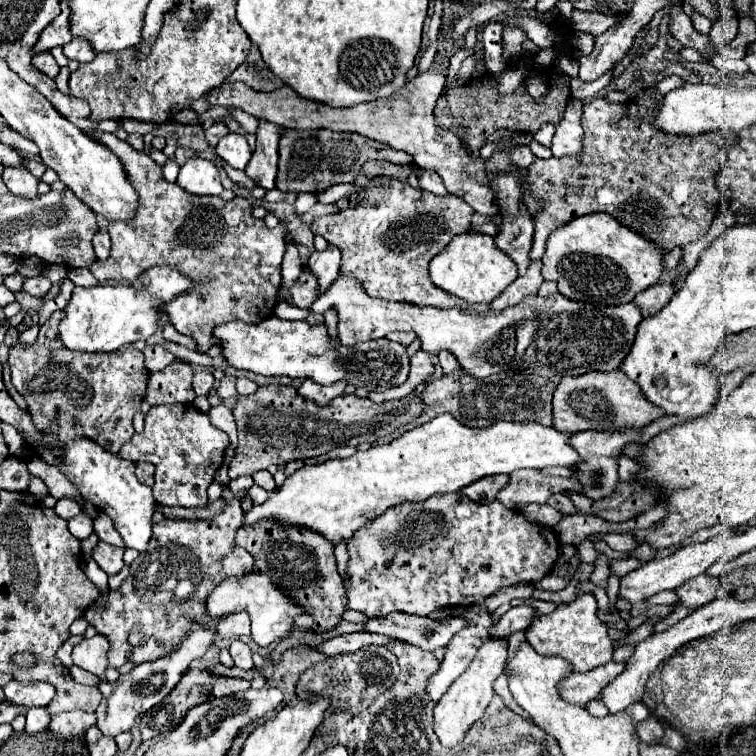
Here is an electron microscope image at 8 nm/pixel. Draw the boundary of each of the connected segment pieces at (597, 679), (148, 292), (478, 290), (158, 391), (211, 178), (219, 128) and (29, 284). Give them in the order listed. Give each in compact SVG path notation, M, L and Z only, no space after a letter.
M608 662L600 668L594 668L592 672L576 672L572 674L568 680L564 680L564 684L560 684L560 692L564 696L564 700L568 702L578 702L578 704L588 704L590 700L594 700L616 676L620 676L620 672L624 672L626 662Z
M156 266L144 272L142 290L132 286L92 286L74 288L70 302L64 308L64 318L60 322L60 340L70 350L104 354L114 352L120 346L132 344L136 340L146 340L158 328L158 312L162 302L190 290L190 282L180 276L174 268Z
M466 232L454 236L450 244L430 262L430 278L432 282L458 298L474 304L486 302L490 304L504 288L508 288L518 278L518 268L510 256L506 256L488 234Z
M176 358L164 370L152 372L148 376L144 402L150 406L158 404L192 404L196 398L192 390L192 368L188 362Z
M192 156L178 174L176 180L186 192L198 194L198 196L212 196L212 194L222 194L222 184L220 184L220 170L212 160Z
M218 122L218 124L212 124L212 126L206 130L206 140L208 140L210 146L216 146L218 140L220 140L222 136L226 136L226 134L228 134L228 128Z
M40 274L40 276L36 276L36 278L26 278L22 288L24 288L28 294L32 294L32 296L44 296L44 294L52 288L52 282L50 282L44 274Z

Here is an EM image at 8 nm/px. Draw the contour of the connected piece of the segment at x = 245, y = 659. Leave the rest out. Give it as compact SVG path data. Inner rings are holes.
M232 640L232 644L230 644L230 654L232 654L236 666L240 666L240 668L244 668L244 670L254 668L252 652L250 652L248 644L244 644L242 640Z

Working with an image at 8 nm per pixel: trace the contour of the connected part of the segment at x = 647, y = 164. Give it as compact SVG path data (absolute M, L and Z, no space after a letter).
M596 98L592 100L590 104L584 106L584 114L582 114L582 128L584 128L584 150L576 156L564 156L564 158L548 158L548 160L540 160L536 158L534 164L530 166L528 170L528 182L530 182L530 188L536 196L542 198L544 202L544 210L540 214L534 216L534 224L536 224L536 232L534 232L534 244L532 244L532 250L530 250L530 258L532 260L540 260L544 256L544 250L546 250L546 240L548 236L556 230L556 228L562 228L566 226L570 220L578 218L578 216L584 216L584 214L592 214L592 212L605 212L614 216L616 220L620 220L622 224L628 224L628 228L640 232L642 236L648 236L652 238L652 242L658 242L662 244L666 250L672 250L674 246L684 246L686 242L694 242L698 238L702 238L706 234L706 230L710 228L712 220L716 218L718 210L720 210L720 194L718 194L718 188L716 188L716 174L718 174L718 168L724 166L724 160L726 160L726 154L728 154L728 148L732 146L732 140L736 140L736 134L734 138L724 132L724 130L710 130L710 132L704 132L700 136L678 136L678 134L670 134L670 132L664 132L664 130L658 130L654 126L654 120L660 112L660 102L654 106L654 108L648 108L648 106L642 106L638 102L622 102L622 104L610 104L606 102L604 98Z

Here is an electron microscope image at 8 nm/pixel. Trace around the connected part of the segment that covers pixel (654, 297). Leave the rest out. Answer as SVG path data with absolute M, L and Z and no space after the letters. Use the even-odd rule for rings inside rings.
M662 282L662 284L654 284L650 288L646 288L644 292L640 292L634 302L642 308L644 316L656 314L658 310L662 310L672 296L676 294L676 284L674 282Z

